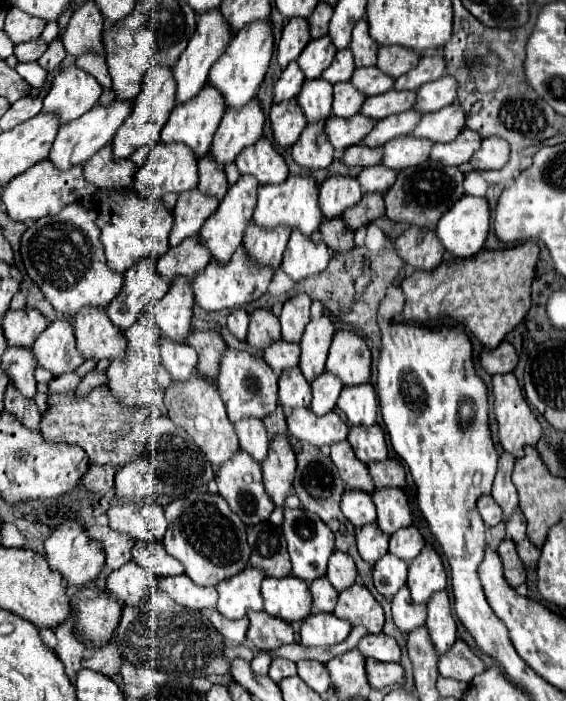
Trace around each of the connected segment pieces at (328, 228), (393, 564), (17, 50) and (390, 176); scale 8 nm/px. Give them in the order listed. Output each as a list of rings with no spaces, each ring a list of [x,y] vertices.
[[[324,220],[318,226],[318,232],[314,232],[314,236],[310,236],[314,242],[324,242],[326,246],[330,246],[336,252],[346,252],[354,246],[354,232],[350,232],[350,228],[346,228],[344,220]]]
[[[386,552],[386,556],[382,556],[382,560],[378,560],[372,570],[374,586],[384,598],[392,598],[406,584],[408,564],[398,556],[390,556],[390,552]]]
[[[38,38],[38,40],[30,40],[30,42],[22,42],[22,44],[14,46],[14,54],[16,54],[18,62],[34,62],[44,54],[46,48],[48,48],[48,44],[42,38]]]
[[[376,164],[374,168],[364,168],[358,174],[358,180],[364,192],[386,192],[390,184],[394,184],[396,174],[396,170],[386,168],[384,164]]]

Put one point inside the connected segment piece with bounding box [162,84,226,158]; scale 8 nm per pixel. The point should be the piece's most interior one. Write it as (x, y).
(194, 124)

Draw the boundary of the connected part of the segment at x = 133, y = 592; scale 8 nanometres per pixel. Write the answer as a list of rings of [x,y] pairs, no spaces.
[[[128,562],[122,568],[110,572],[106,588],[118,596],[122,606],[134,606],[140,604],[142,598],[146,596],[148,588],[152,588],[156,582],[154,576],[146,572],[140,564]]]

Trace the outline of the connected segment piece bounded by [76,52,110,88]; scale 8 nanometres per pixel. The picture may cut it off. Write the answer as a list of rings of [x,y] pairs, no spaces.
[[[96,52],[82,54],[76,58],[76,66],[80,66],[82,70],[86,70],[90,74],[96,74],[100,78],[102,88],[110,88],[110,74],[108,74],[108,68],[104,62],[104,54],[96,54]]]

